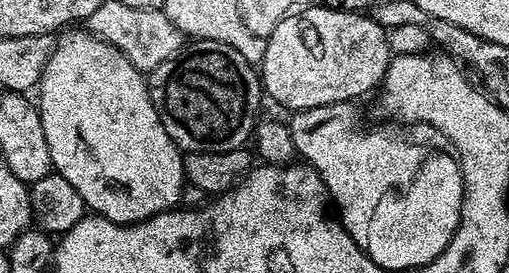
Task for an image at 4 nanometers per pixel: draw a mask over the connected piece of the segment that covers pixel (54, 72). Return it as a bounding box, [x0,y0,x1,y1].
[39,28,186,226]

